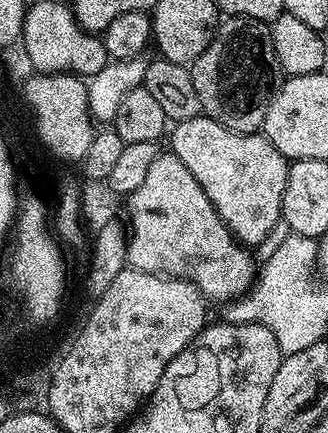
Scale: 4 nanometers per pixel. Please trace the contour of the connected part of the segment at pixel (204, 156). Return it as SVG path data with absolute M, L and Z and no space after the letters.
M203 115L175 122L170 137L171 133L170 151L182 159L186 171L198 179L198 187L206 191L206 199L214 203L233 237L245 247L262 243L281 218L282 191L286 191L290 164L288 158L280 154L278 147L274 147L263 132L235 133Z

